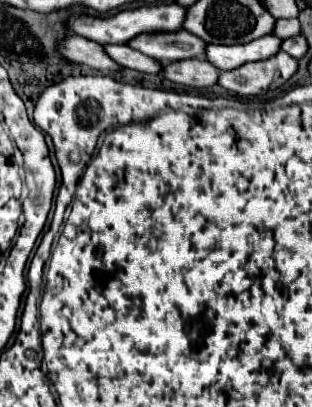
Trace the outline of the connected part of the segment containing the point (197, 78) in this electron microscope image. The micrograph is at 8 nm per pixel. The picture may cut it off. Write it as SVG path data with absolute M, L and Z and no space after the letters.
M186 59L164 65L164 75L186 87L212 87L218 83L220 71L208 59Z

